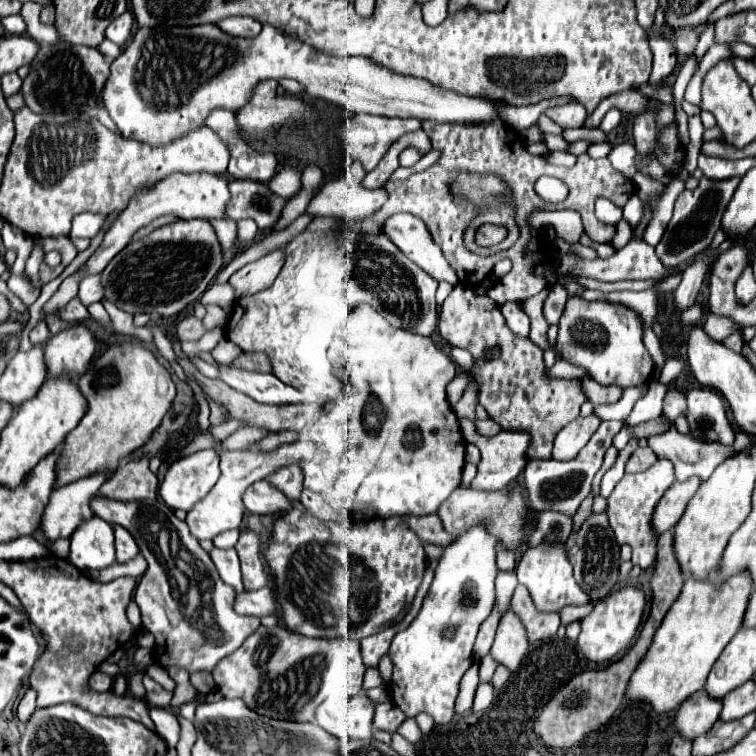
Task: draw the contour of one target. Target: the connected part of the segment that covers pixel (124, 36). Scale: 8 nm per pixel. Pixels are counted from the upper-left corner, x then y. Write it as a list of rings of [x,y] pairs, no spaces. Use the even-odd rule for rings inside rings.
[[[125,11],[123,15],[119,15],[105,31],[105,37],[117,45],[125,45],[129,35],[131,35],[131,27],[133,27],[133,15],[131,11]]]

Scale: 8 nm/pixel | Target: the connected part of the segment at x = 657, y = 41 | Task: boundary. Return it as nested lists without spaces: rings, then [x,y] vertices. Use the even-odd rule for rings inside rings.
[[[655,35],[651,41],[651,51],[653,51],[653,73],[649,83],[659,83],[663,81],[667,75],[671,75],[671,71],[675,69],[677,63],[677,55],[675,49],[669,41],[665,41],[661,35]]]

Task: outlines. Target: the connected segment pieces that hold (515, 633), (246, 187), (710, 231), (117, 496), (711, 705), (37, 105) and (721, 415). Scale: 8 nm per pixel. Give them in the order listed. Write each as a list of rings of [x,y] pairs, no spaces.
[[[507,613],[499,623],[495,643],[493,643],[489,655],[499,665],[507,667],[513,673],[519,669],[519,665],[527,653],[527,647],[529,647],[529,643],[525,639],[525,629],[523,629],[519,617],[513,613]]]
[[[233,179],[229,183],[231,191],[231,203],[227,207],[227,213],[231,219],[253,219],[259,229],[269,229],[273,227],[287,205],[287,199],[273,195],[269,191],[267,183],[257,183],[257,181],[241,181]]]
[[[701,179],[699,187],[695,191],[683,191],[675,203],[675,211],[673,211],[673,219],[667,225],[667,231],[661,239],[661,243],[655,247],[657,257],[667,265],[679,265],[685,259],[689,259],[691,255],[695,255],[697,251],[703,251],[711,241],[715,231],[721,227],[721,217],[723,211],[737,187],[739,179],[727,179],[727,181],[711,181],[711,179]]]
[[[135,459],[125,465],[121,463],[97,495],[115,501],[153,501],[157,493],[159,481],[157,475],[149,471],[149,459]]]
[[[697,691],[697,695],[691,695],[685,703],[681,703],[675,715],[675,727],[681,735],[695,739],[719,719],[721,707],[723,703],[719,699],[709,699],[705,691]]]
[[[67,43],[41,45],[25,79],[25,105],[35,113],[83,113],[87,107],[97,107],[107,79],[109,61],[99,49]]]
[[[697,387],[687,393],[687,421],[695,437],[733,445],[735,429],[727,419],[723,399],[717,391]]]

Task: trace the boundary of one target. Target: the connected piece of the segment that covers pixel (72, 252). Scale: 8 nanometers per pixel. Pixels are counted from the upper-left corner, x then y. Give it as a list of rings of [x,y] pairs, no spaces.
[[[61,237],[61,239],[63,239],[63,241],[61,241],[61,243],[63,243],[63,245],[61,245],[61,247],[63,247],[63,251],[61,251],[61,255],[63,255],[63,265],[67,267],[67,265],[77,257],[77,249],[75,249],[75,245],[71,243],[69,237]]]

